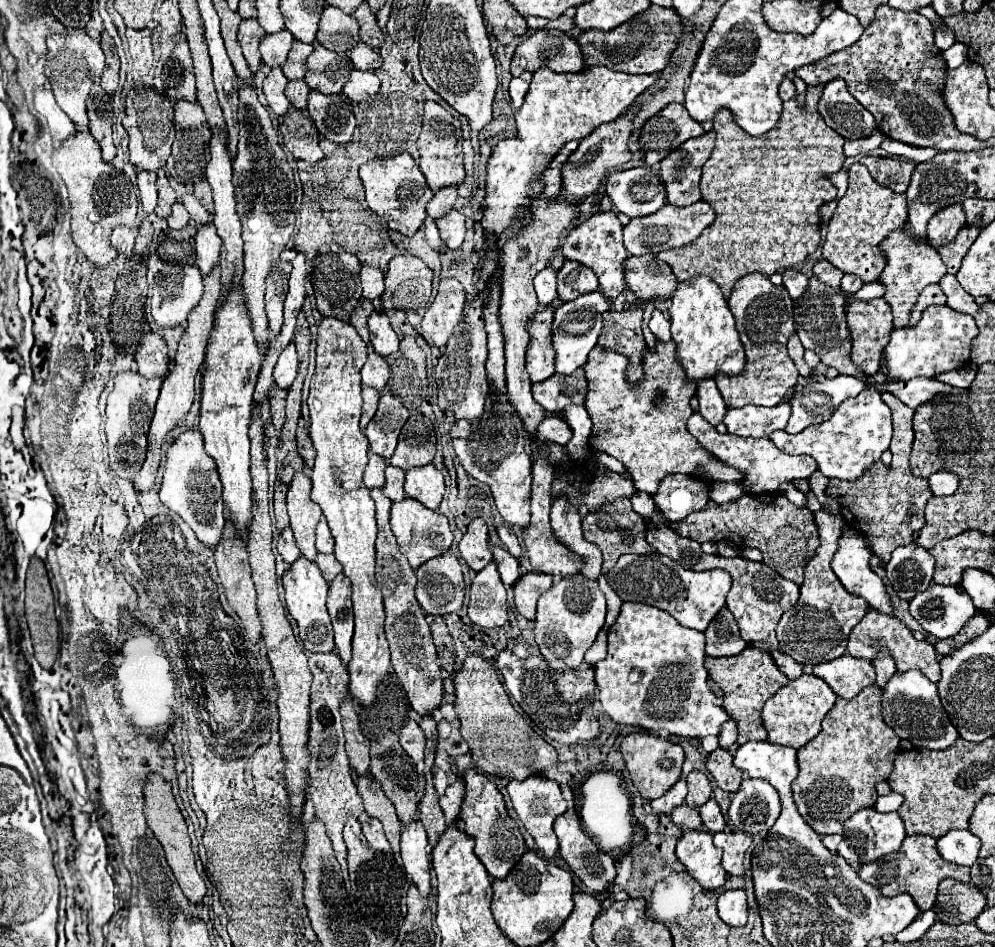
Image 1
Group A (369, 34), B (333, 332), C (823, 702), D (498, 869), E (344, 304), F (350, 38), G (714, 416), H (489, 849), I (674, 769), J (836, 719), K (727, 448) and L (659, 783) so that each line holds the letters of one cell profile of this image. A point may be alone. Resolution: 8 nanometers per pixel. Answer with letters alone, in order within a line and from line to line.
A
B
C
D H
E
F
G
I L
J
K

